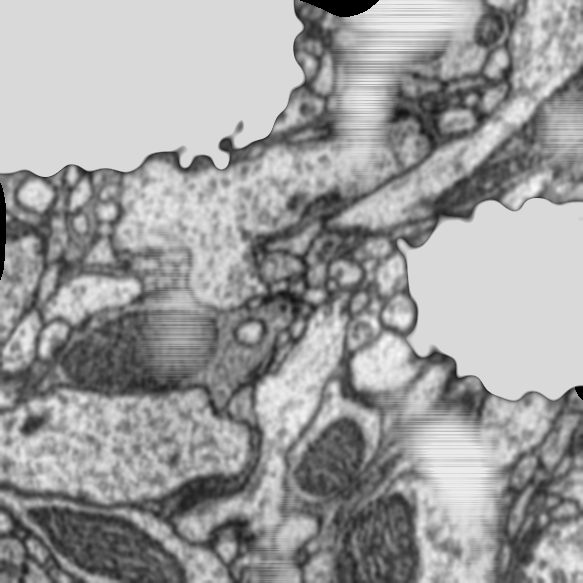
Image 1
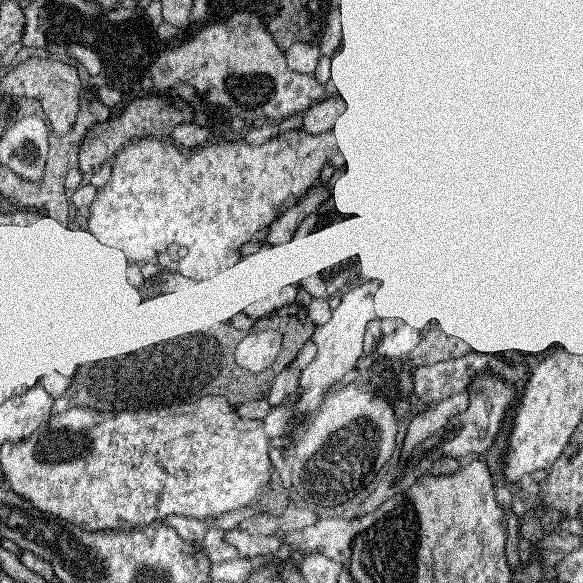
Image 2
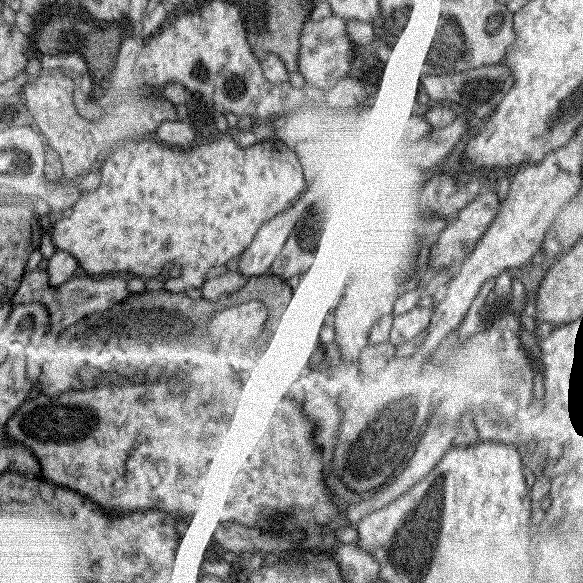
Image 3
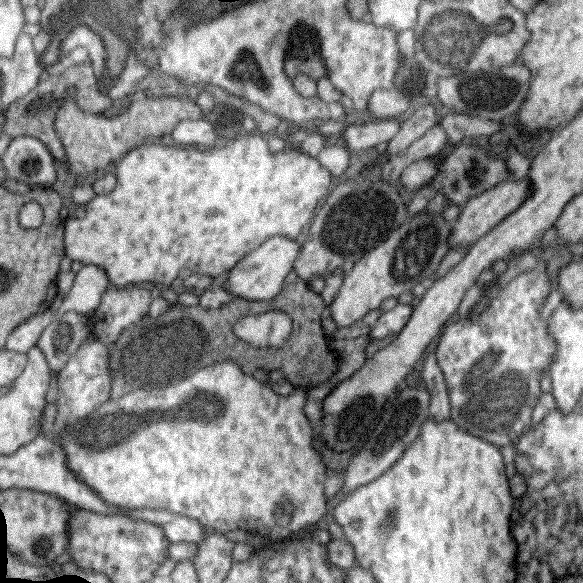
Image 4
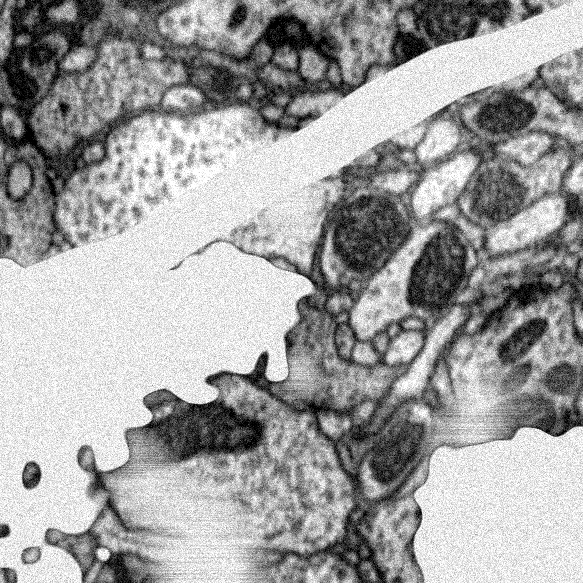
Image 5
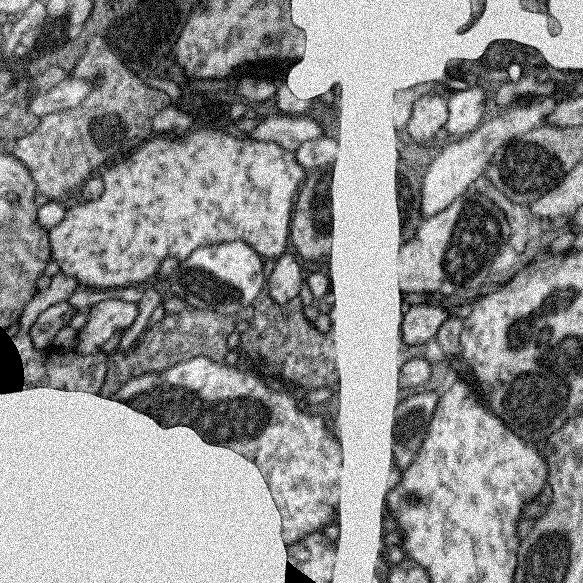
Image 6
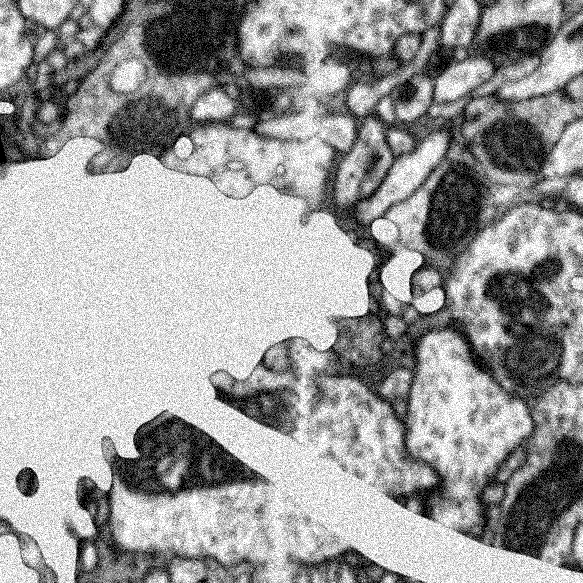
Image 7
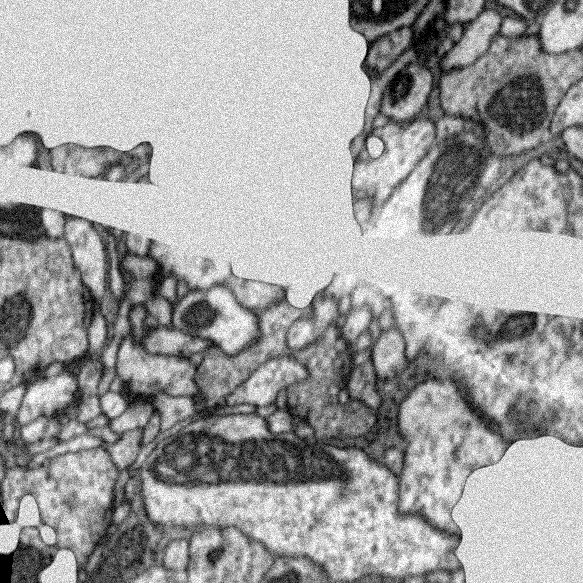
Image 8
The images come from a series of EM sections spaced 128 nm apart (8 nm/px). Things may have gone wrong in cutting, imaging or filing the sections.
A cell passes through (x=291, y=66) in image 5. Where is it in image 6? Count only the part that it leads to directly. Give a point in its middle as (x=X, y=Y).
(x=254, y=90)

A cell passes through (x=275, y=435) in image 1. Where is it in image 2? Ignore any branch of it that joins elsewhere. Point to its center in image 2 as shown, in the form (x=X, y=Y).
(x=340, y=343)

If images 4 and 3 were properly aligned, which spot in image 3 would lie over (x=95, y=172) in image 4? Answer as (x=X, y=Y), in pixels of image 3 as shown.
(x=82, y=169)

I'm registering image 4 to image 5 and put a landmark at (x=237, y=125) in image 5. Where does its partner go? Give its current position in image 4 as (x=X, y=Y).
(x=250, y=152)

